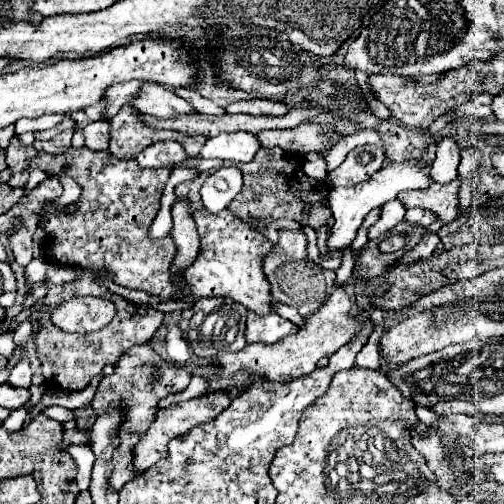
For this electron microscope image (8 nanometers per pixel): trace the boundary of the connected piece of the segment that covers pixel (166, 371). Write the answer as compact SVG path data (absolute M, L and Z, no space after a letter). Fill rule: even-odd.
M148 343L129 349L129 352L117 362L117 372L105 376L101 380L91 406L95 408L97 414L107 414L109 408L119 406L121 414L123 414L121 424L117 428L117 438L121 442L113 450L113 466L115 468L109 476L109 484L115 492L119 492L125 482L129 482L129 480L137 478L137 474L141 474L133 466L133 448L139 444L143 432L147 432L147 428L153 424L155 414L157 414L157 402L169 394L177 394L177 392L185 390L190 381L191 375L186 370L181 368L176 370L174 366L162 359ZM154 374L158 374L160 380L151 384L151 377Z

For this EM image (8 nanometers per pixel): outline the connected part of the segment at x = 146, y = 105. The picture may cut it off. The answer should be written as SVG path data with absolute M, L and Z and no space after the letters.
M145 84L133 106L139 112L155 118L179 118L179 116L199 114L187 100L179 98L173 92L173 88L163 84Z

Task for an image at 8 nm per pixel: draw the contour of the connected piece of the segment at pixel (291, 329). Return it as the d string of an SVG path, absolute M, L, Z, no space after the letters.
M249 312L247 316L247 330L245 330L245 338L247 342L263 342L263 344L275 344L279 340L283 340L289 334L295 334L299 330L299 326L295 326L293 322L281 318L279 314L271 314L271 316L257 316L253 312Z

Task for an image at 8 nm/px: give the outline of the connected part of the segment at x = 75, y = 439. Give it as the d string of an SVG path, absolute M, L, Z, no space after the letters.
M73 428L73 430L65 430L63 448L67 448L69 444L91 444L91 442L89 442L89 436L85 436L77 428Z

